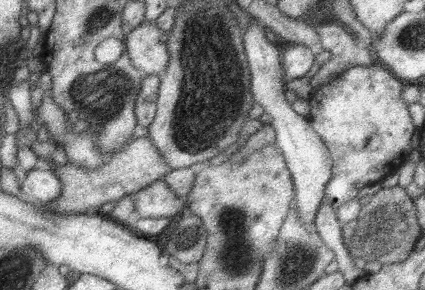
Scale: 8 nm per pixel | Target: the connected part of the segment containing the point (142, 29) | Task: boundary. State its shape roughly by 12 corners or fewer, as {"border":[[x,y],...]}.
{"border":[[143,21],[127,33],[125,55],[145,75],[169,61],[169,33]]}

